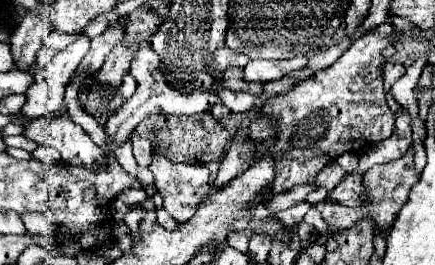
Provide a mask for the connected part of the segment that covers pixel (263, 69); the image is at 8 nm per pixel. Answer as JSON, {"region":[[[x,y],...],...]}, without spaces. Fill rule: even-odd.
{"region":[[[293,57],[287,61],[263,61],[263,59],[249,61],[243,67],[243,81],[247,81],[247,83],[277,81],[297,69],[303,69],[305,65],[307,65],[305,57]]]}

